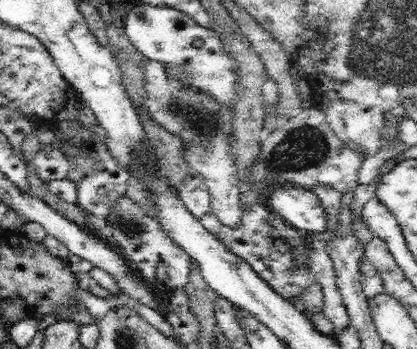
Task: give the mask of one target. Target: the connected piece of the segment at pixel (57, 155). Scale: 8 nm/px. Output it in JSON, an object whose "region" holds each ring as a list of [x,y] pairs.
{"region":[[[53,142],[40,146],[40,150],[33,156],[33,166],[44,184],[51,180],[67,179],[71,169],[70,160],[59,147],[53,145]]]}

